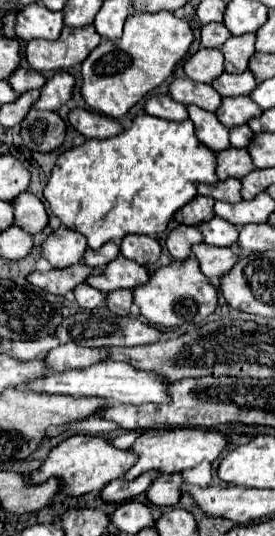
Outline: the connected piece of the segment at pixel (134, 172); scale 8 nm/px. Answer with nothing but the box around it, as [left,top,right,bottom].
[43,114,219,250]

